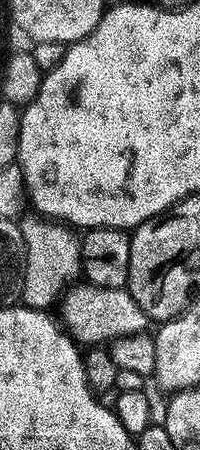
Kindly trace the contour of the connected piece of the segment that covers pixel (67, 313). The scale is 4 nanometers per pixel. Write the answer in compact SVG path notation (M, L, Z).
M86 280L72 283L60 297L60 323L70 335L72 341L81 346L97 346L126 334L138 334L146 331L149 319L143 309L133 300L126 287L121 289L101 288Z

